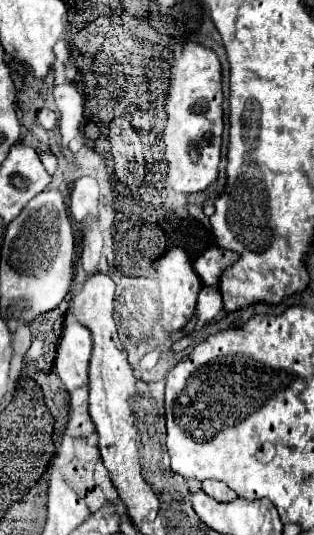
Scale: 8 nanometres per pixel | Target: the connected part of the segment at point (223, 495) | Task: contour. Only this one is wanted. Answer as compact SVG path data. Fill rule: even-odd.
M206 479L206 481L202 483L202 491L204 491L208 497L216 499L216 501L232 501L232 499L236 499L236 493L234 493L226 483L214 481L214 479Z

